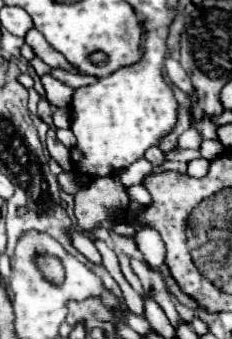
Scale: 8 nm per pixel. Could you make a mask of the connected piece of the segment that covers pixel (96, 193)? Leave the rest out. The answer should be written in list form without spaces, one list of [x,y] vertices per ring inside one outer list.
[[[107,175],[107,177],[97,177],[91,183],[85,183],[77,195],[75,195],[75,219],[81,229],[93,229],[97,223],[107,223],[109,221],[109,209],[113,211],[125,211],[129,205],[129,195],[117,175]]]

